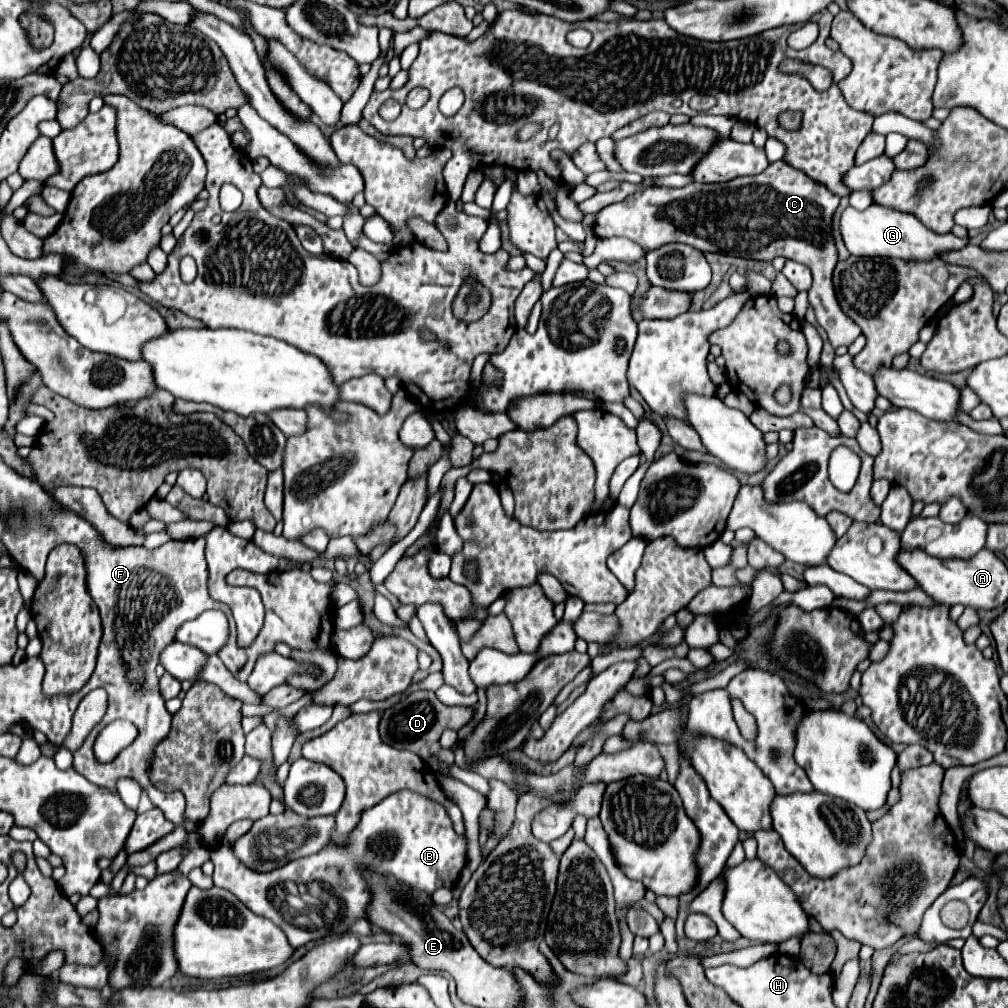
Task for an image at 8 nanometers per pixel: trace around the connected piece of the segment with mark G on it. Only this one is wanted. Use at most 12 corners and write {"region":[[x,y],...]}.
{"region":[[846,207],[840,235],[858,257],[928,261],[970,237],[932,233],[914,215]]}

